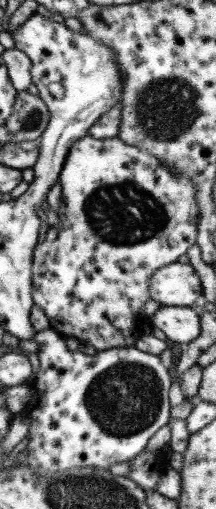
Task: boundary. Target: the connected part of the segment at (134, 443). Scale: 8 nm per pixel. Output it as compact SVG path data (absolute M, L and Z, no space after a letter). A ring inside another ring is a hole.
M49 328L33 338L39 344L39 371L29 384L33 399L26 407L30 424L27 441L27 466L37 476L53 474L75 467L109 470L120 462L129 462L145 451L151 437L170 421L170 387L173 379L158 355L139 351L135 346L97 350L89 355L67 349L66 337Z

